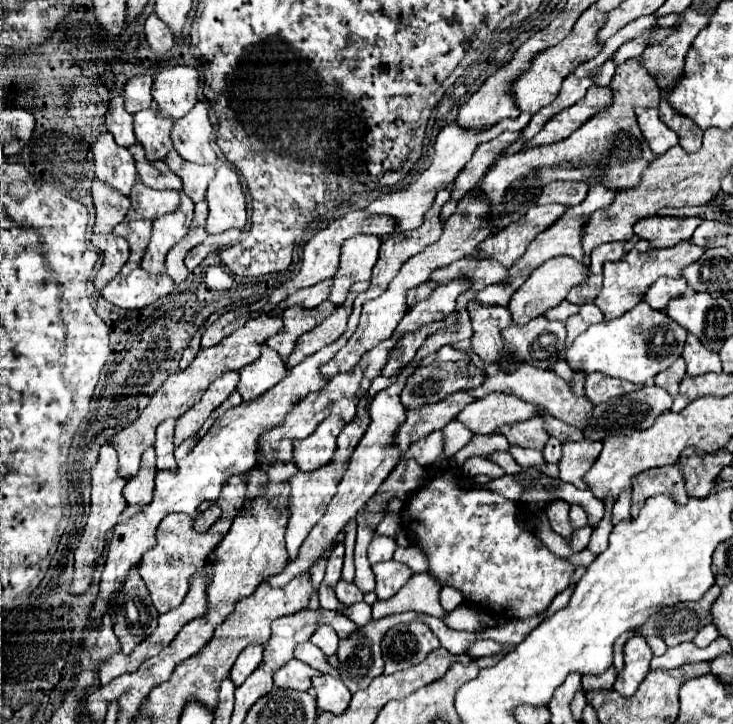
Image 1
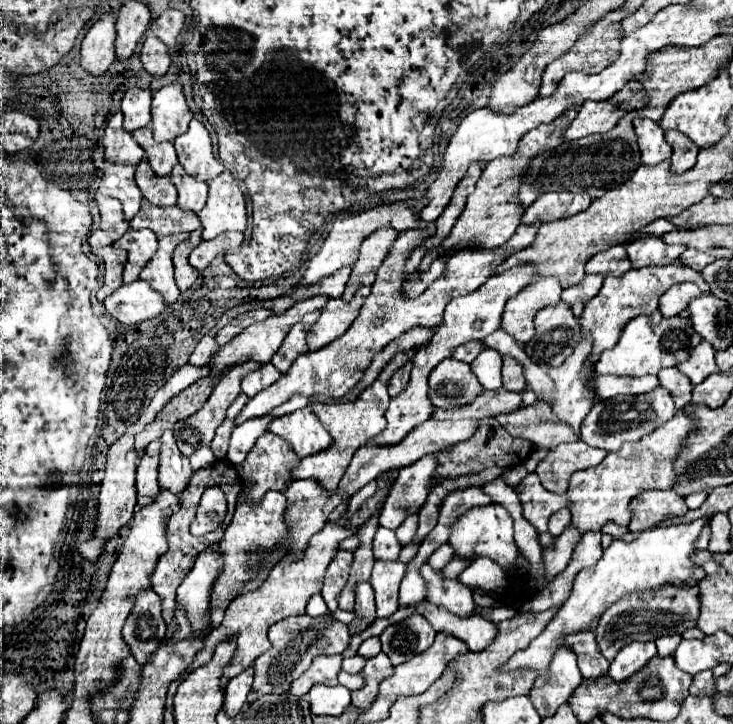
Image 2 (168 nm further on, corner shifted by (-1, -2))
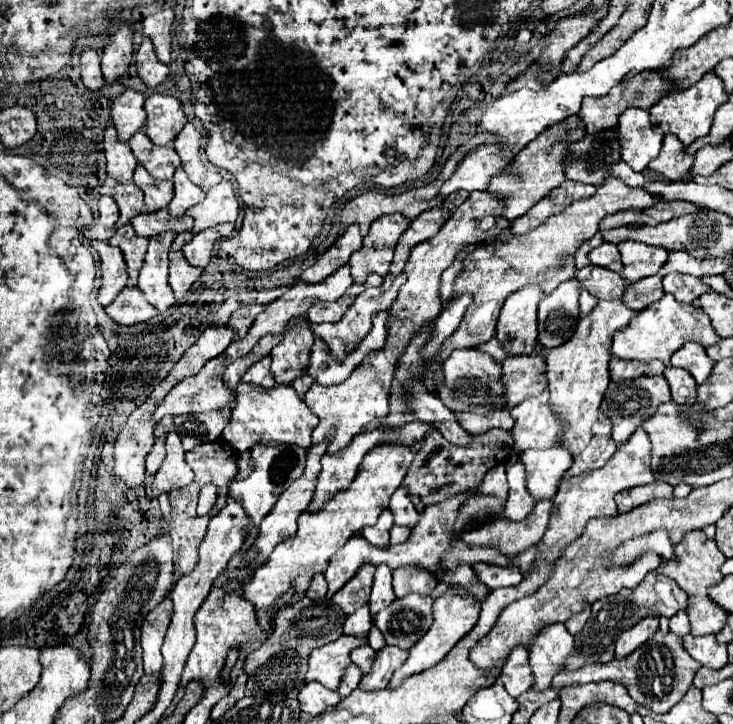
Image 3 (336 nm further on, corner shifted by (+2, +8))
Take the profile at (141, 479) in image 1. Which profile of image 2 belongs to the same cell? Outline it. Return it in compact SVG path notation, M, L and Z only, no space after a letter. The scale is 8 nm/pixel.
M155 439L149 443L145 449L145 455L137 467L137 495L147 495L147 497L157 497L157 491L161 491L159 481L157 481L157 467L159 467L159 447L161 441Z

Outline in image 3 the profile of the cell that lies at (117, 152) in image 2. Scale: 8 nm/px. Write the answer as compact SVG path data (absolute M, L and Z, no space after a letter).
M108 123L106 131L104 131L104 153L106 153L108 175L114 177L116 181L132 183L132 175L134 175L138 161L130 149L130 145L122 143L118 139L112 123Z

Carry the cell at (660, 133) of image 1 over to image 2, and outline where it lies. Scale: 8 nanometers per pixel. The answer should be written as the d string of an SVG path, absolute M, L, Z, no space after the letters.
M633 119L633 127L637 133L639 149L641 149L641 161L645 165L657 165L671 157L671 147L663 137L663 129L657 121L651 119Z

